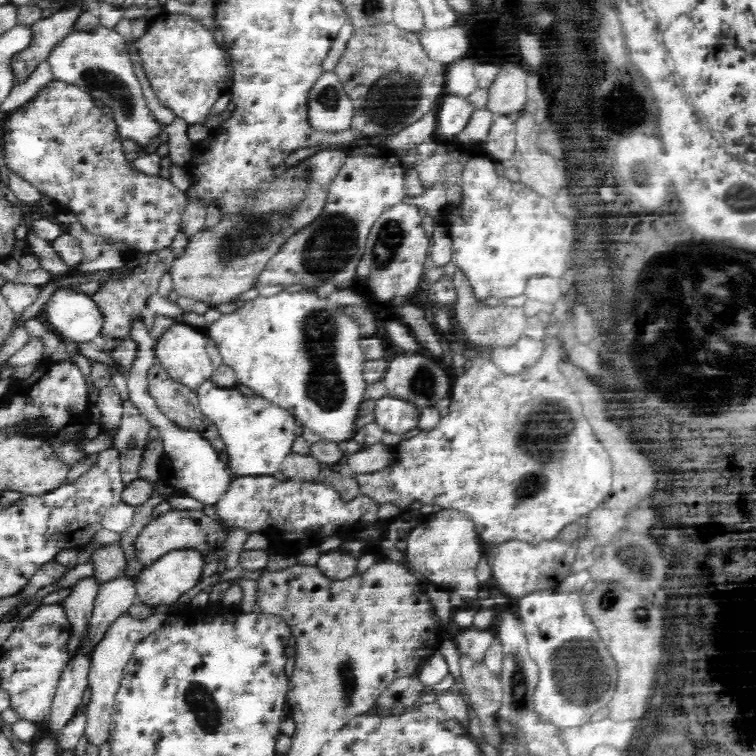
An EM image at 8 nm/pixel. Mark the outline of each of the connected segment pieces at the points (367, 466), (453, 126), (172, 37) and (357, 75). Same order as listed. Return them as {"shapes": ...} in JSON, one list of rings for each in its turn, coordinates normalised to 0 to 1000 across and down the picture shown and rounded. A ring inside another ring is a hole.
{"shapes":[[[[504,586],[495,587],[459,603],[458,612],[470,627],[492,627],[516,614],[516,598],[520,598],[520,594],[521,591]]],[[[590,124],[579,138],[575,183],[583,189],[602,187],[606,177],[616,169],[627,146],[618,130]]],[[[214,13],[197,28],[193,42],[177,54],[177,60],[188,77],[189,94],[201,112],[204,131],[228,144],[230,153],[243,157],[250,165],[270,163],[280,148],[283,135],[300,120],[296,116],[299,101],[307,98],[302,66],[288,60],[280,41],[249,20]]],[[[520,29],[468,38],[455,69],[444,82],[440,97],[467,135],[468,153],[464,159],[464,171],[474,172],[481,181],[524,179],[533,169],[556,159],[589,120],[590,90],[566,77],[556,56],[554,44],[537,42]]]]}

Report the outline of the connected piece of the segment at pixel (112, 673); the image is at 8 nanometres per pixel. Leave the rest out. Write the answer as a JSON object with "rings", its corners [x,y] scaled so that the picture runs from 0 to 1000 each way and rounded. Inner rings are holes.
{"rings":[[[167,806],[159,811],[153,820],[148,821],[146,831],[140,833],[138,843],[132,845],[132,851],[127,852],[120,865],[120,881],[116,890],[116,910],[119,910],[119,929],[115,930],[112,938],[112,964],[111,974],[115,976],[118,987],[132,989],[143,981],[146,974],[146,962],[148,958],[149,934],[156,910],[159,910],[159,899],[161,899],[161,888],[167,878],[175,870],[179,856],[202,839],[209,831],[217,825],[210,815],[202,819],[188,821],[173,815],[172,808]]]}

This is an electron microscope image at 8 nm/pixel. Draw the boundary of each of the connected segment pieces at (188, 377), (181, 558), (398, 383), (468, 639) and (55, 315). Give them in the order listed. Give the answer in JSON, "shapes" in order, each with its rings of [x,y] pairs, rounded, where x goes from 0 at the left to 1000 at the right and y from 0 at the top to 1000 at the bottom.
{"shapes":[[[[233,425],[205,450],[202,472],[231,504],[257,516],[265,507],[278,501],[283,491],[279,474],[271,462],[274,448],[269,437]]],[[[238,726],[221,730],[205,741],[200,747],[190,750],[179,769],[180,788],[190,798],[209,803],[212,800],[225,802],[230,799],[241,786],[257,778],[267,766],[267,757],[274,743],[270,734],[262,728]]],[[[560,467],[558,471],[529,468],[515,475],[505,504],[513,515],[513,524],[544,532],[557,541],[562,537],[574,537],[583,526],[593,526],[597,517],[594,499],[578,478],[567,475]]],[[[627,831],[608,835],[603,843],[599,843],[607,866],[619,869],[627,880],[642,877],[643,862],[652,854],[653,847],[648,833],[635,835]]],[[[90,381],[69,388],[61,399],[60,415],[62,426],[102,455],[124,450],[136,433],[136,418],[123,394]]]]}

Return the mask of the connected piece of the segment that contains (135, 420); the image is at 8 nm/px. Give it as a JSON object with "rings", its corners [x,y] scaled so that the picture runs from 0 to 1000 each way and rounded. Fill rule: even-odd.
{"rings":[[[161,529],[161,556],[156,563],[156,574],[149,582],[149,590],[159,598],[167,589],[180,586],[185,594],[194,591],[192,577],[198,571],[196,557],[185,550],[183,540],[175,534],[175,529]]]}

